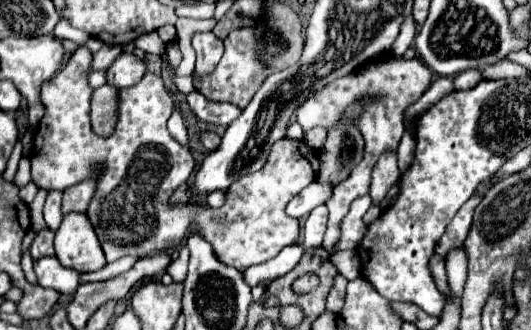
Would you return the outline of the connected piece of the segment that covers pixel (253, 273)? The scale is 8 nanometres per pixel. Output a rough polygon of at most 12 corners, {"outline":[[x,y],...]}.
{"outline":[[304,242],[290,244],[264,264],[242,272],[250,286],[290,272],[302,254]]}

